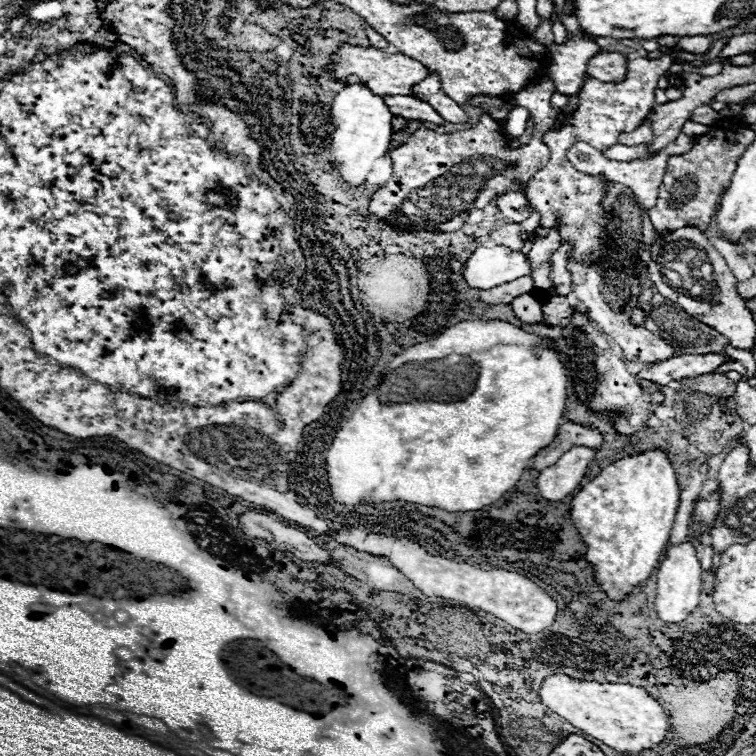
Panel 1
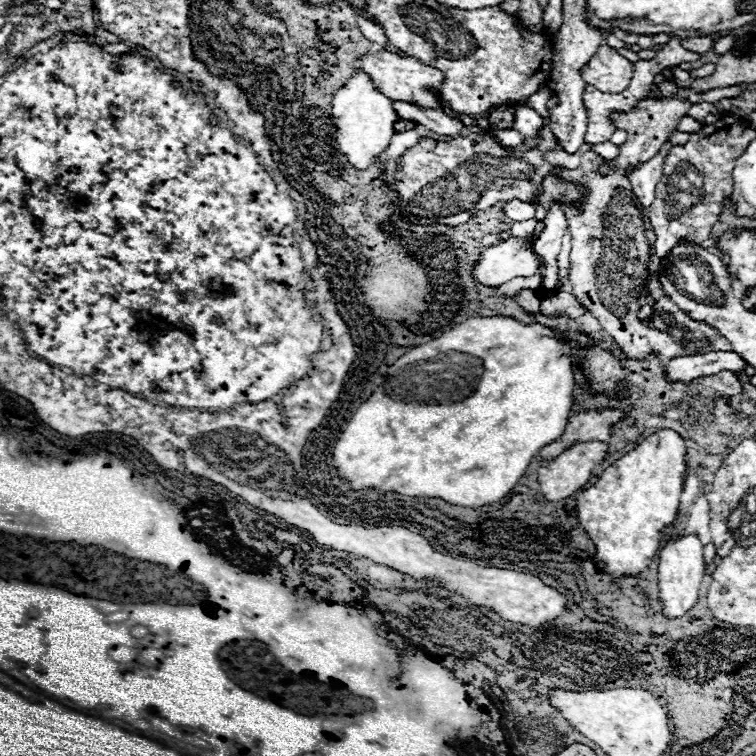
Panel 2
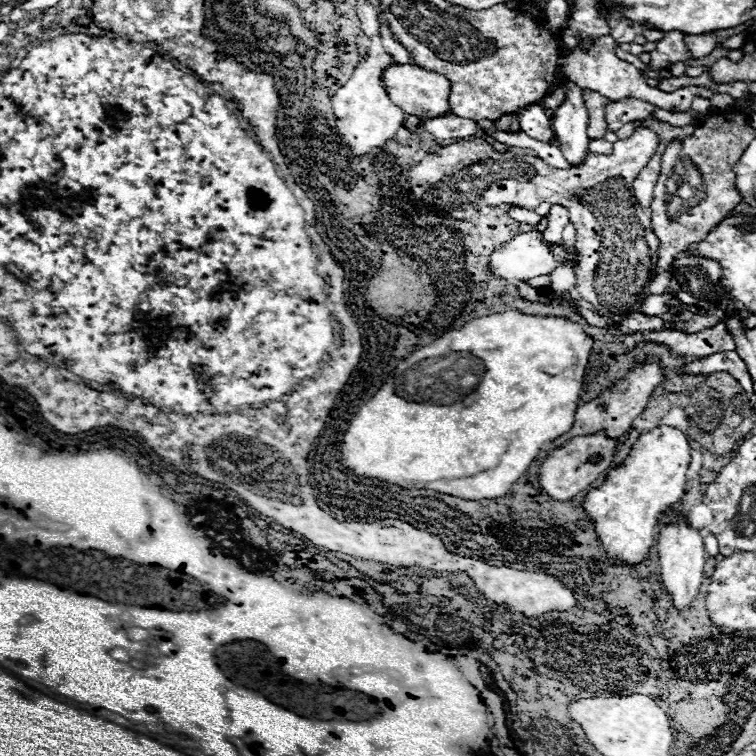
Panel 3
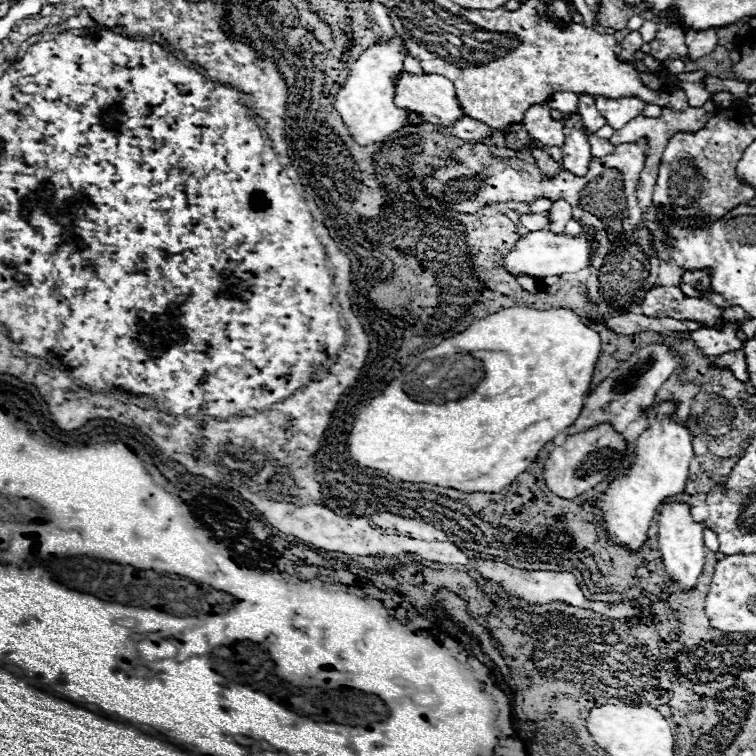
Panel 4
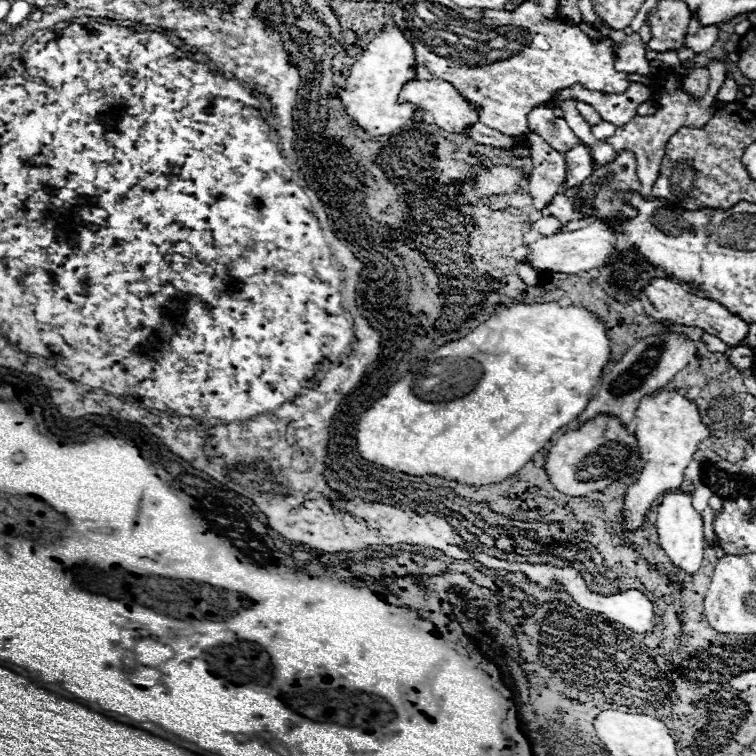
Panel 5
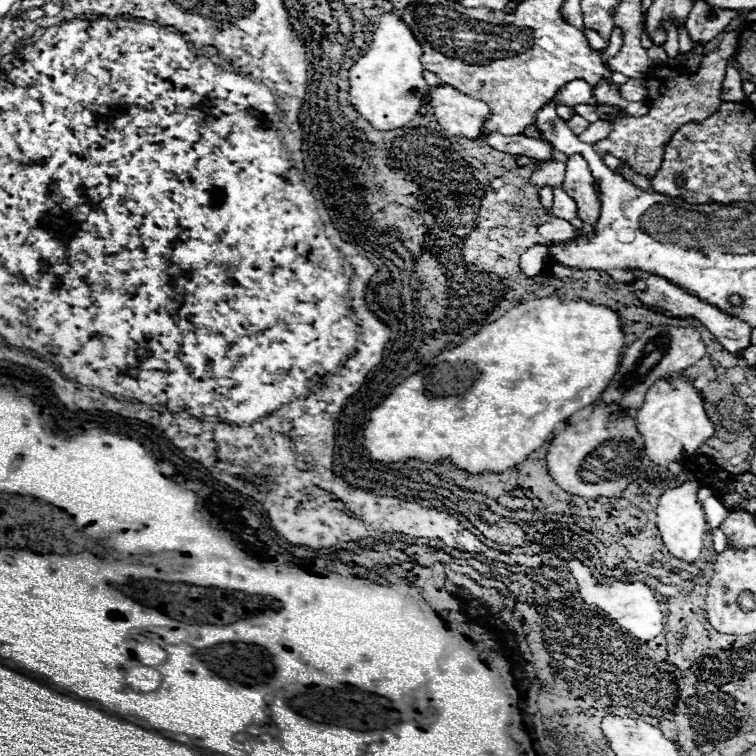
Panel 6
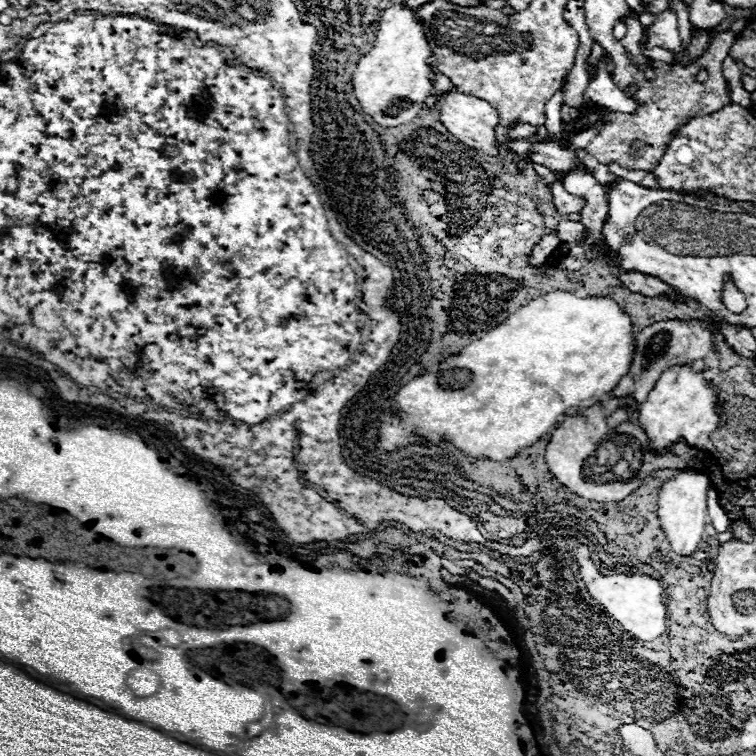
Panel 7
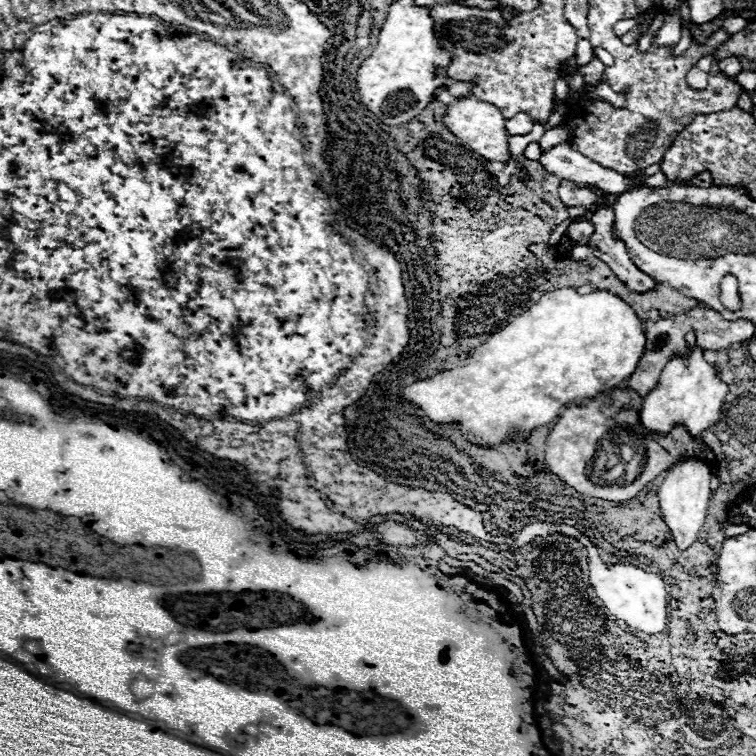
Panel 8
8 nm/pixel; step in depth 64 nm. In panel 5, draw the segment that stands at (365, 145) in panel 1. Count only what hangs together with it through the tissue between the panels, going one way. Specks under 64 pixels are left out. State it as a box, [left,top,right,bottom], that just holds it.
[340,28,416,136]

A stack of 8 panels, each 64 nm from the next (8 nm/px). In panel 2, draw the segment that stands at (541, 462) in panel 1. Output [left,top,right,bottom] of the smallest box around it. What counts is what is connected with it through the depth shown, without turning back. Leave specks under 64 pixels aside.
[540,410,622,464]

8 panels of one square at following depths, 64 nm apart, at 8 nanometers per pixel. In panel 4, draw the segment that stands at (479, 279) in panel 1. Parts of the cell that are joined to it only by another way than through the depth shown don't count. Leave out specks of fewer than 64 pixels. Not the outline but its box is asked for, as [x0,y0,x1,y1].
[504,230,590,278]

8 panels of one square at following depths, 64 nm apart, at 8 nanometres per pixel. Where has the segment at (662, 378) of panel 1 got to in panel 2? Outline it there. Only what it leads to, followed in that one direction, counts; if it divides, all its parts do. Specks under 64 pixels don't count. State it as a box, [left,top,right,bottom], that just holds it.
[664,352,749,383]

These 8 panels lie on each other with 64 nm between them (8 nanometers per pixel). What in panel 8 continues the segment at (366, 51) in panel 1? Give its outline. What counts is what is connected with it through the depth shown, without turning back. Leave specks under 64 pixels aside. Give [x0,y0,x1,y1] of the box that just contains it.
[444,96,510,162]

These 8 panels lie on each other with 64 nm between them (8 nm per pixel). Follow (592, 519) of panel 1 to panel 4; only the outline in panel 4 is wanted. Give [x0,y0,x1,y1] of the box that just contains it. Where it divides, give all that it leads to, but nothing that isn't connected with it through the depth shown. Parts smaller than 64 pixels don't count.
[594,402,694,550]

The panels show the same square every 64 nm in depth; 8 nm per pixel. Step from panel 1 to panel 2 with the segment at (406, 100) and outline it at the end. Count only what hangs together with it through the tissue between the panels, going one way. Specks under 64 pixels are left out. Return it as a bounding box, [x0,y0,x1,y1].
[394,100,462,136]

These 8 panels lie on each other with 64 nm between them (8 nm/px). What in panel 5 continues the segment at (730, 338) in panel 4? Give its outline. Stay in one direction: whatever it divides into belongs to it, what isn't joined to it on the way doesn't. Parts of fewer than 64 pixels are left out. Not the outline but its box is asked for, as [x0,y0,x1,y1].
[702,332,729,352]

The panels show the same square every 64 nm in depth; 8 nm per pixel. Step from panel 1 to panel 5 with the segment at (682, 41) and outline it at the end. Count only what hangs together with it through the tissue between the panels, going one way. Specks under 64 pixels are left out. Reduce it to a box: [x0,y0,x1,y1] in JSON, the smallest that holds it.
[686,18,718,54]

